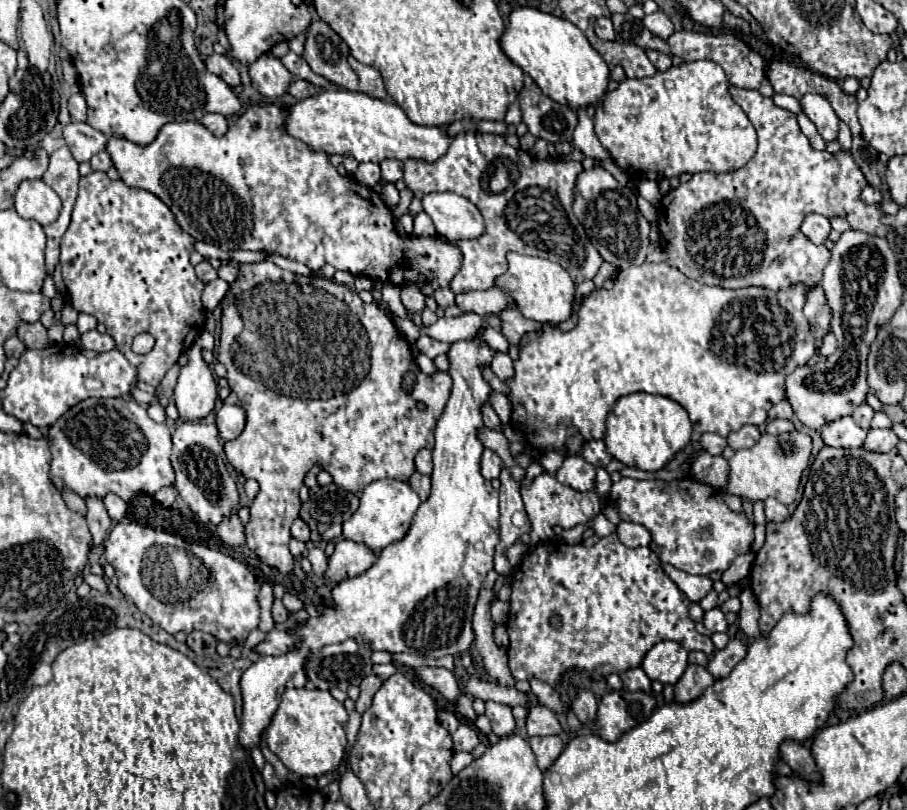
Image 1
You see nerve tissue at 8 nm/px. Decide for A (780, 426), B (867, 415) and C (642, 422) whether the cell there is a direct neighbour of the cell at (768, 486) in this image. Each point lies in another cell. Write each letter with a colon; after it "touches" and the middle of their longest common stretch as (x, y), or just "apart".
A: touches (778, 434)
B: apart
C: apart

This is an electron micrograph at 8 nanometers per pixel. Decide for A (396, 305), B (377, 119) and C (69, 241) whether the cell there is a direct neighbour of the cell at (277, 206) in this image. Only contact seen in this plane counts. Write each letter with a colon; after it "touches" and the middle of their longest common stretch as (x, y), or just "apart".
A: touches (393, 283)
B: touches (298, 138)
C: touches (164, 203)

